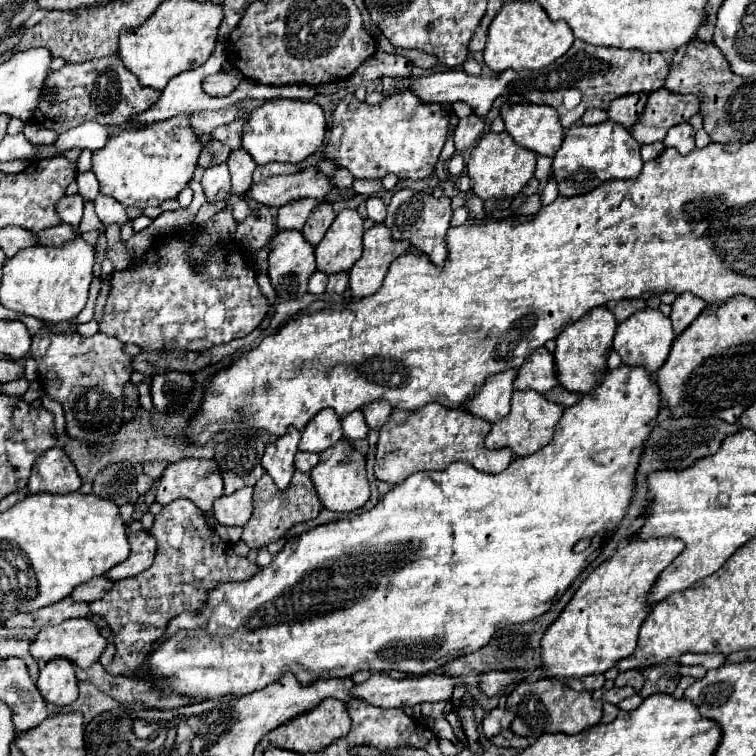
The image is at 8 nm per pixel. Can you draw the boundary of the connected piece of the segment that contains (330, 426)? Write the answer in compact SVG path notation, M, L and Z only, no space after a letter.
M332 408L318 412L302 430L302 440L298 450L304 452L324 452L344 436L340 416Z

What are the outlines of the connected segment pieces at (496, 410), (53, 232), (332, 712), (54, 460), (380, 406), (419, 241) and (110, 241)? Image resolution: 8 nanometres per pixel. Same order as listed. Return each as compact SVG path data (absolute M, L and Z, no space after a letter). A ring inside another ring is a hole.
M506 370L488 376L480 392L464 404L464 410L490 424L502 420L510 412L514 378L516 378L516 370Z
M56 224L54 228L46 228L36 234L38 244L42 244L42 246L62 246L64 242L70 242L76 236L78 236L78 232L68 224Z
M326 698L318 708L314 708L308 714L302 714L278 728L274 728L268 738L272 746L284 748L284 750L292 750L296 754L308 754L308 752L320 752L326 746L332 744L332 740L344 738L350 732L350 716L348 716L348 708L342 700L336 698Z
M58 446L46 450L32 468L30 480L28 480L28 492L40 494L66 494L76 492L80 488L82 480L72 464L72 460L66 456L66 452Z
M374 400L374 402L366 404L366 408L362 408L366 424L372 430L380 430L386 424L390 412L392 412L392 406L388 400Z
M398 190L390 204L388 204L388 216L384 220L384 226L390 228L392 240L408 240L416 250L426 254L434 266L442 266L446 260L446 230L450 226L452 218L452 208L450 208L450 198L440 196L434 198L432 194L426 192L416 192L416 190Z
M116 224L108 226L105 231L107 239L107 258L112 261L114 271L127 268L131 262L126 244L120 239L120 231L121 227Z

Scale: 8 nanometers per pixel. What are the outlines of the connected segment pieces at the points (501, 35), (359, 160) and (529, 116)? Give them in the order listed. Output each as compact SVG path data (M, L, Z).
M510 2L510 4L504 4L502 10L492 20L482 56L484 56L484 64L494 74L500 74L510 68L540 70L552 64L562 54L566 54L572 42L574 42L574 34L566 26L566 22L550 20L538 2Z
M398 92L372 106L354 96L342 98L332 114L326 158L350 170L354 178L384 178L394 172L398 178L424 180L436 168L448 138L448 122L450 116L440 104L426 104L412 92Z
M504 102L500 112L506 132L522 148L542 156L554 156L564 140L558 112L550 106Z

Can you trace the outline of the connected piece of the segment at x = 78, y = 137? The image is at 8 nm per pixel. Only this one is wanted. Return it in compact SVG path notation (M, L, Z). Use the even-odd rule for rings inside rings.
M86 122L86 124L72 128L70 132L60 134L54 148L58 148L58 150L68 150L68 148L84 150L84 148L88 148L88 150L96 152L98 148L106 146L106 136L110 136L110 132L106 128L102 128L98 122Z

